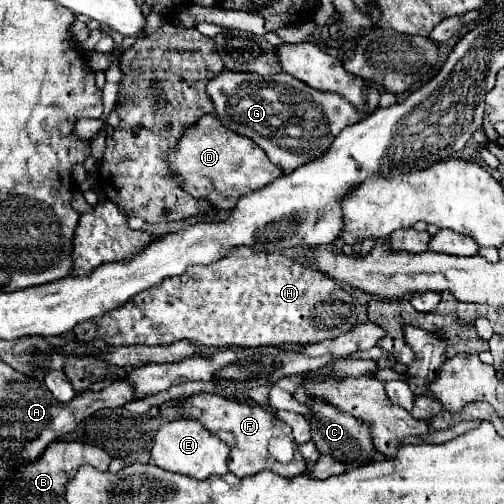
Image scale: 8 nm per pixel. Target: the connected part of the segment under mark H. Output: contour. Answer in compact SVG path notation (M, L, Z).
M238 248L210 266L192 266L182 276L172 276L160 286L144 290L124 306L76 326L74 334L80 342L94 336L104 338L110 346L164 346L176 340L192 340L214 348L248 348L248 346L306 346L336 338L358 324L352 296L337 282L316 268L304 266L278 252L252 252Z

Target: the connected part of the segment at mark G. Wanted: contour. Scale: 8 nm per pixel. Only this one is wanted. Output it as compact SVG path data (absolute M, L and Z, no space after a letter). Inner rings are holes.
M222 70L206 84L206 92L220 122L230 132L256 142L268 154L270 162L278 164L284 174L290 174L298 166L316 160L328 150L328 146L344 128L360 122L378 108L380 92L372 86L366 90L364 108L354 108L348 100L344 100L344 96L314 90L286 72L276 72L274 76L278 76L278 82L256 72Z

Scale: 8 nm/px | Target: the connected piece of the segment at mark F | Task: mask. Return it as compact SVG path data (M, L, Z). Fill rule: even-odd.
M194 394L188 396L182 404L180 404L180 416L182 418L194 418L196 422L200 422L204 428L208 428L212 434L220 436L220 440L224 440L230 446L230 460L228 460L228 468L232 474L236 474L238 478L244 476L252 476L258 474L260 470L272 470L284 478L292 478L298 474L306 472L306 462L300 456L300 452L294 454L294 460L288 464L276 462L270 458L266 446L268 440L272 436L292 436L292 430L288 428L288 424L280 422L272 410L266 410L262 406L248 406L242 402L236 402L232 398L222 398L218 394Z

